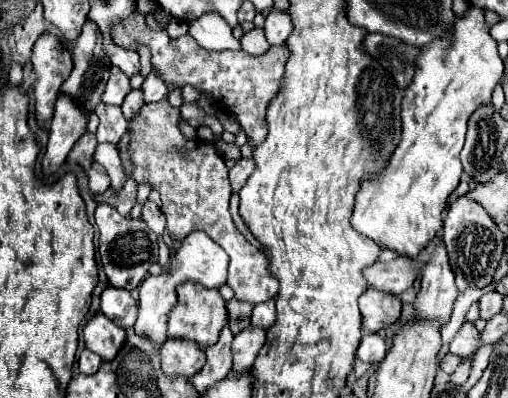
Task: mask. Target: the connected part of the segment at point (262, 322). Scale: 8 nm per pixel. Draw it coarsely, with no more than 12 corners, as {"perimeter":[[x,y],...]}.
{"perimeter":[[275,301],[253,307],[251,323],[269,329],[275,323]]}

